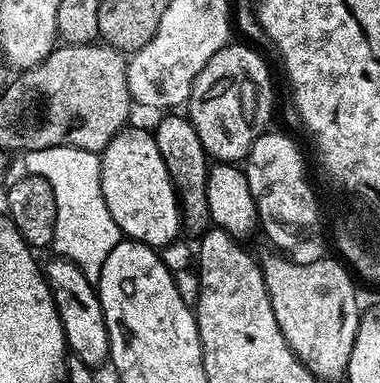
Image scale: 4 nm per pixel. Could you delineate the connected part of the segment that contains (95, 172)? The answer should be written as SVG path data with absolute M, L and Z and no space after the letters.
M53 146L27 151L23 158L23 169L44 176L56 195L56 229L50 245L53 253L76 264L91 280L97 279L108 253L122 240L121 230L104 202L101 157L75 146Z

